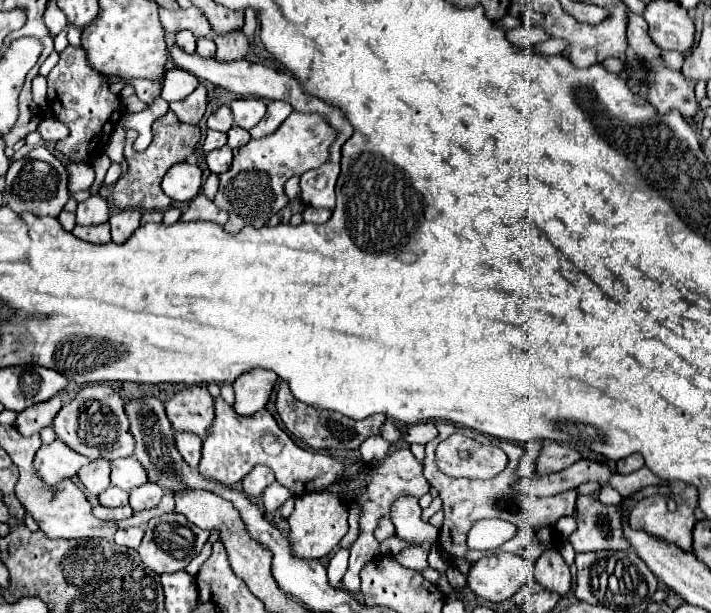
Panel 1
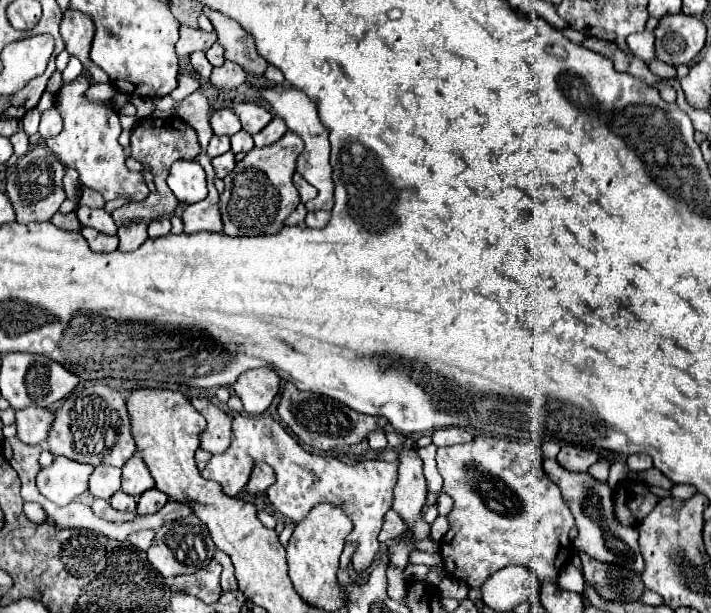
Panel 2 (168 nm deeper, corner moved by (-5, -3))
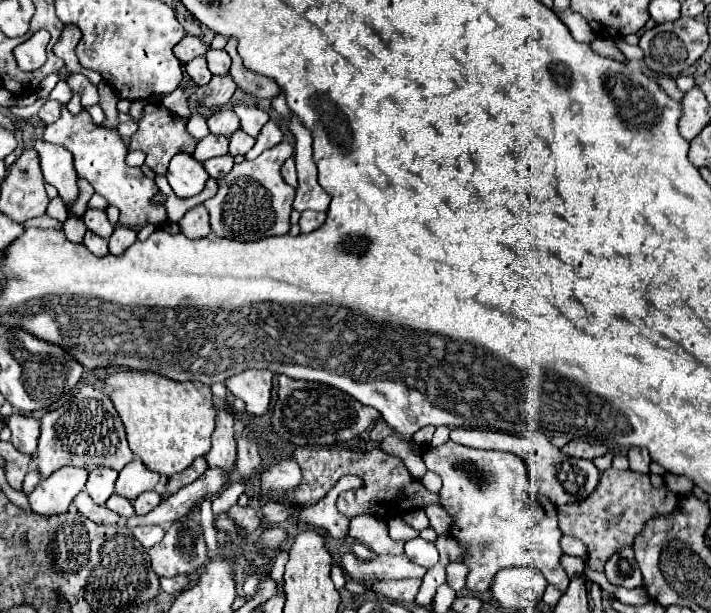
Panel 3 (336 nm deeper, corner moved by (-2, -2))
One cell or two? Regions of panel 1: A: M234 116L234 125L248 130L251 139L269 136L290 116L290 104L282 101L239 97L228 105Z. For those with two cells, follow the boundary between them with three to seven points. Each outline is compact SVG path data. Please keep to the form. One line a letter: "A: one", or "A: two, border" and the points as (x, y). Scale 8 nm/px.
A: two, border (267, 102), (264, 115), (248, 130)

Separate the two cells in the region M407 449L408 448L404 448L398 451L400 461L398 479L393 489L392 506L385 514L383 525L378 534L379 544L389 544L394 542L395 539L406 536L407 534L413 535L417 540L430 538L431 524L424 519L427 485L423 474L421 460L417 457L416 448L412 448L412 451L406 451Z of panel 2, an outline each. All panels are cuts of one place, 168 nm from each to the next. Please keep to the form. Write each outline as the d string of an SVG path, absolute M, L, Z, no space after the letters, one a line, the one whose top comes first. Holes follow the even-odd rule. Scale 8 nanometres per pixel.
M416 448L398 451L400 466L397 483L393 489L392 510L398 513L417 540L430 538L431 524L424 519L426 505L426 480Z
M390 508L390 510L388 510L388 512L385 514L383 525L380 533L378 534L379 544L389 544L394 542L395 539L406 536L407 534L409 534L408 527L404 521L401 521L398 513Z

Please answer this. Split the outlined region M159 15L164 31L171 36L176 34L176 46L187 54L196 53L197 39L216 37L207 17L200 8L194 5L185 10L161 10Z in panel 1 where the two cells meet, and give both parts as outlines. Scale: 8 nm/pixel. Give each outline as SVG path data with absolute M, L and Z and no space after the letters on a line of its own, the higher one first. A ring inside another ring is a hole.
M194 5L185 10L161 10L159 15L164 31L171 36L177 35L177 32L180 31L189 30L198 39L206 37L214 39L216 37L207 17L200 8L196 8Z
M189 30L177 32L177 35L175 36L175 40L177 40L176 46L187 54L196 53L197 39L198 38L195 38Z

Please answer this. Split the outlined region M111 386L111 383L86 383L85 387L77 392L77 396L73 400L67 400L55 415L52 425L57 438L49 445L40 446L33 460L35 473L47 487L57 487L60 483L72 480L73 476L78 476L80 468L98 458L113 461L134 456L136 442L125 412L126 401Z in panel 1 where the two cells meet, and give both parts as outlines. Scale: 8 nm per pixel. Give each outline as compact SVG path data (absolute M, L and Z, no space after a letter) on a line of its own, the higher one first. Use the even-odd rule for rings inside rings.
M86 383L73 400L64 403L52 422L59 440L92 461L98 458L113 461L134 456L136 442L125 412L126 401L111 386L111 383Z
M56 438L49 445L40 446L33 466L38 478L42 479L47 487L57 487L60 483L72 480L73 476L78 476L79 469L90 462L92 460L74 452Z

